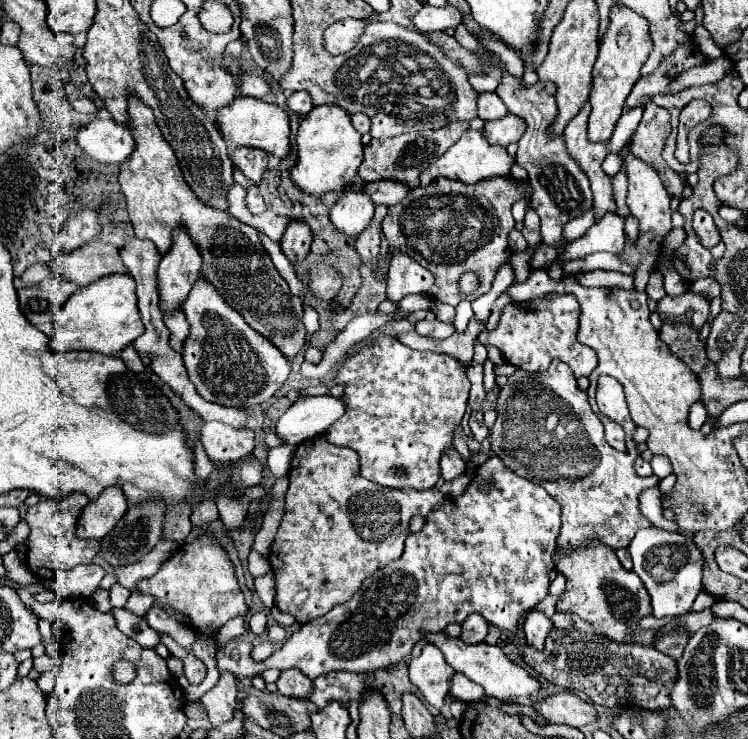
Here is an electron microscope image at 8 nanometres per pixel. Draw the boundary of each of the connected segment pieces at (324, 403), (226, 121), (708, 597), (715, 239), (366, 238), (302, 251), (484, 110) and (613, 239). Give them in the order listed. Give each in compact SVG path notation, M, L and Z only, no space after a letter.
M316 396L294 402L276 422L274 432L282 440L306 440L324 434L332 422L336 422L344 412L340 398Z
M250 96L234 98L228 106L222 106L218 110L216 122L218 122L218 128L224 134L226 142L232 142L238 146L262 148L266 152L272 152L278 158L284 158L290 150L288 114L278 104L270 104L270 102L264 102L260 98L250 98Z
M702 591L694 601L690 612L700 612L706 608L711 608L713 603L715 603L713 596L706 591Z
M696 210L692 216L692 226L694 226L694 232L698 236L698 242L704 248L714 248L720 244L720 230L716 228L716 224L708 212Z
M376 206L372 226L368 226L368 230L364 230L364 234L360 234L360 238L356 238L354 250L360 254L362 264L378 260L378 256L380 256L380 228L382 228L384 214L386 214L386 206Z
M292 220L284 230L284 236L280 242L282 252L292 264L306 260L306 256L310 254L310 244L312 244L312 232L302 220Z
M484 92L478 98L478 116L482 120L498 120L508 114L504 102L494 92Z
M608 212L596 226L592 226L582 238L574 240L572 244L564 246L564 250L558 254L558 258L550 264L548 274L554 280L560 280L564 276L562 266L566 262L570 262L572 258L582 258L584 254L590 252L598 252L598 250L606 250L606 252L614 252L620 254L624 250L624 218L618 214Z

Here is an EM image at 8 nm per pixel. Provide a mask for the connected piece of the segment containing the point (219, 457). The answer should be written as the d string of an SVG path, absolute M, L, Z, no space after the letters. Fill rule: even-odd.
M212 420L202 426L202 446L210 460L216 462L236 462L254 448L254 430L234 428L230 424Z

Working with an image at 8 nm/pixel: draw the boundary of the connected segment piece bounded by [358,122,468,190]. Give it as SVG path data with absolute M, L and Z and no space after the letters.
M450 122L444 130L426 130L400 134L392 138L372 138L368 146L364 146L364 162L358 168L358 176L366 182L370 180L394 180L406 184L410 190L418 186L418 176L422 170L432 166L432 158L440 158L460 136L468 130L468 122Z

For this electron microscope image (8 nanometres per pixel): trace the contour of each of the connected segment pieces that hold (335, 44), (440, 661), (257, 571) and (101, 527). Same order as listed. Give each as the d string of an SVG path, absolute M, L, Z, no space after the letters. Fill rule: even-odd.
M344 19L328 27L324 32L324 47L330 54L344 54L356 46L362 34L362 21Z
M426 644L418 658L408 662L410 682L418 686L422 696L434 708L444 706L444 698L448 696L448 678L452 678L454 670L444 660L444 654L434 644Z
M250 552L250 556L248 556L248 572L256 580L256 578L270 572L270 562L266 558L262 558L258 552Z
M104 490L104 494L100 494L96 502L84 506L78 518L76 536L102 540L116 526L126 510L128 504L124 502L124 498L120 498L120 490Z

